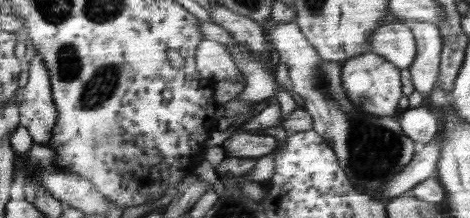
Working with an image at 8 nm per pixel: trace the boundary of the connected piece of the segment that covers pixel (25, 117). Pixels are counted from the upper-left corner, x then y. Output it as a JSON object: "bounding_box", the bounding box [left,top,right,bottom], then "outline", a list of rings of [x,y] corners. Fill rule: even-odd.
{"bounding_box":[21,57,58,146],"outline":[[[34,57],[26,68],[26,77],[29,83],[22,89],[21,126],[30,129],[36,144],[47,146],[58,122],[58,111],[46,62]]]}

